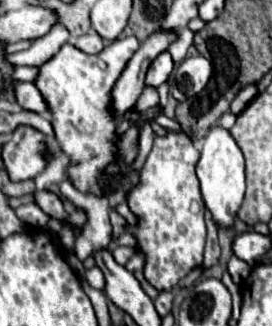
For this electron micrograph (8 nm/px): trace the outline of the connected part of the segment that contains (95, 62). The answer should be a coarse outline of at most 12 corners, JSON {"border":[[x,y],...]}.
{"border":[[132,35],[88,55],[66,43],[38,67],[66,177],[80,193],[122,187],[112,87]]}

